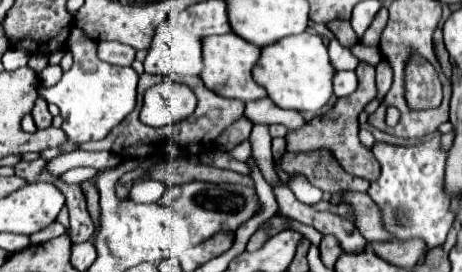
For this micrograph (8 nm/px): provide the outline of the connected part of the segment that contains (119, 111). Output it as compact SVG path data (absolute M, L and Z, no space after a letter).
M72 27L70 31L68 49L74 53L70 71L66 71L56 85L38 89L38 95L42 95L48 103L56 103L60 107L60 115L64 117L62 129L68 135L68 143L64 147L40 151L40 157L47 161L58 153L72 151L76 143L104 139L136 105L138 73L134 69L100 61L96 53L96 41L90 41L90 37L86 37L86 33L82 33L82 29L78 27Z

